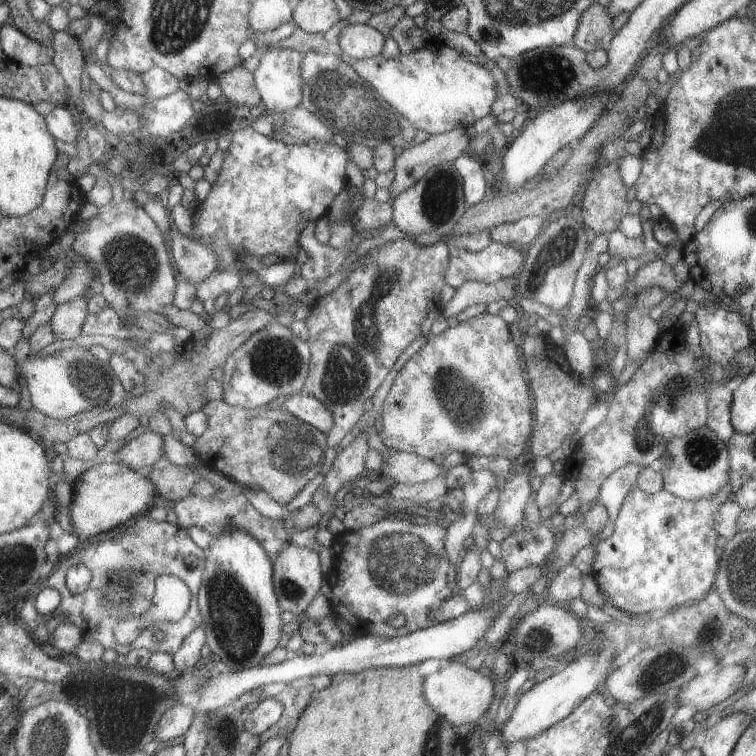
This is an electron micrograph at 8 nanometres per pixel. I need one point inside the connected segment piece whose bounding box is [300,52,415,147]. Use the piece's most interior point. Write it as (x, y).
(343, 101)

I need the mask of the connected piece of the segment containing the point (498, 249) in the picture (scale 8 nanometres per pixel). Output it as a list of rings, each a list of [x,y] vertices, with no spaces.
[[[491,241],[480,251],[471,252],[447,243],[449,256],[443,272],[446,284],[454,289],[468,281],[495,284],[517,274],[523,262],[523,251],[511,245]]]

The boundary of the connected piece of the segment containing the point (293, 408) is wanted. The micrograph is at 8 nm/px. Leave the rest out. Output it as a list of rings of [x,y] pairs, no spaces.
[[[295,392],[294,394],[288,395],[287,400],[280,406],[286,409],[291,416],[306,421],[307,424],[319,429],[321,432],[327,432],[333,426],[331,412],[311,395]]]

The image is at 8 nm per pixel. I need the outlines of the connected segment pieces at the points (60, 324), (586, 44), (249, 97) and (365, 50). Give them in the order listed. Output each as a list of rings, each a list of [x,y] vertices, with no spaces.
[[[79,296],[66,304],[58,306],[55,315],[51,318],[50,328],[57,339],[70,339],[74,341],[82,333],[82,327],[87,316],[89,297]]]
[[[591,4],[579,16],[579,24],[573,34],[575,49],[583,52],[602,49],[607,52],[613,33],[611,31],[612,19],[606,14],[603,6]]]
[[[237,67],[234,71],[219,76],[217,81],[223,89],[224,98],[232,103],[248,107],[261,104],[261,95],[255,86],[254,72],[244,67]]]
[[[365,23],[343,27],[337,36],[337,42],[342,55],[366,59],[380,54],[384,38],[378,30]]]

